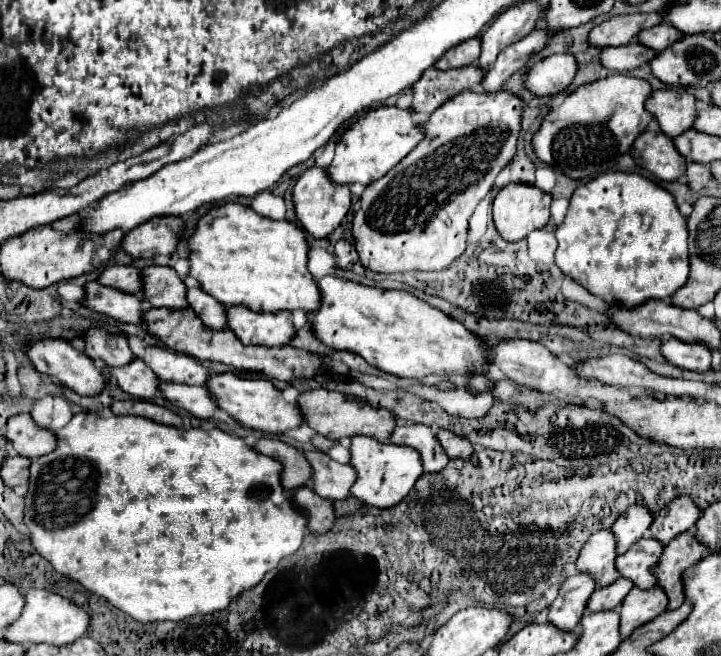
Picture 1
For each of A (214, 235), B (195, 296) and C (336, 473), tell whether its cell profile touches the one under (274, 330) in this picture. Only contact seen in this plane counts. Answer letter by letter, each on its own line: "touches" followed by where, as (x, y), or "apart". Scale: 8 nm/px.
A: touches (259, 310)
B: touches (226, 317)
C: apart

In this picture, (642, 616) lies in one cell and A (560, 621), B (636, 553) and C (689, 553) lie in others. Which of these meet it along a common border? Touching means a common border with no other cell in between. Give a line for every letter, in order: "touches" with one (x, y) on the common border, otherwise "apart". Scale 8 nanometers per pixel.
A: apart
B: touches (644, 589)
C: touches (665, 595)

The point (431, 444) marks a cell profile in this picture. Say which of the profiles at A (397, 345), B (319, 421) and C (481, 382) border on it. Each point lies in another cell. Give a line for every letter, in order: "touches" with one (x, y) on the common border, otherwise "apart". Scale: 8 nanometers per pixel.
A: apart
B: touches (391, 433)
C: apart

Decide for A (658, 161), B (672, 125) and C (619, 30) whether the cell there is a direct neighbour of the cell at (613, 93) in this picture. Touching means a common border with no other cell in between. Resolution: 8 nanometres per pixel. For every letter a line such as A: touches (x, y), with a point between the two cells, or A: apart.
A: touches (636, 139)
B: touches (647, 109)
C: apart

